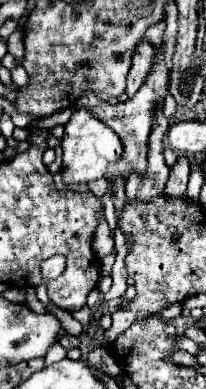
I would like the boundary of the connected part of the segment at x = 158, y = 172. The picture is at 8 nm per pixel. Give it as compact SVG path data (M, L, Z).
M157 113L157 121L153 121L153 133L149 139L149 163L145 177L129 177L127 181L127 201L151 201L153 197L165 195L165 183L169 177L169 167L163 159L163 135L169 127L169 119L163 113Z

